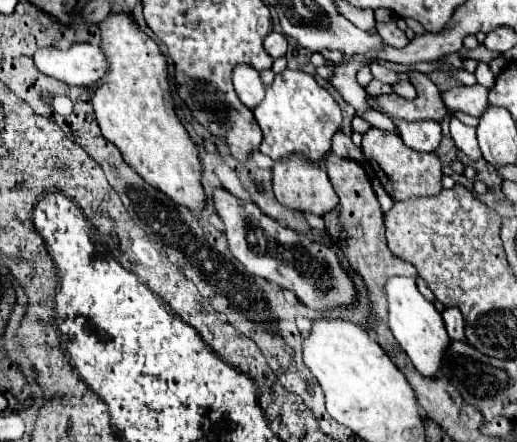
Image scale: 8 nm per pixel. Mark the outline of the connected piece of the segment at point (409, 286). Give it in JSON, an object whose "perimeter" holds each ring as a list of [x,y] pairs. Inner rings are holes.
{"perimeter":[[[392,276],[384,284],[384,294],[388,300],[388,326],[394,334],[394,338],[404,348],[404,352],[408,354],[408,358],[412,360],[412,364],[416,366],[416,370],[420,374],[436,376],[436,372],[440,370],[440,364],[442,364],[442,354],[444,354],[446,346],[450,344],[450,338],[446,334],[440,312],[434,308],[432,302],[428,302],[420,294],[414,278]]]}

